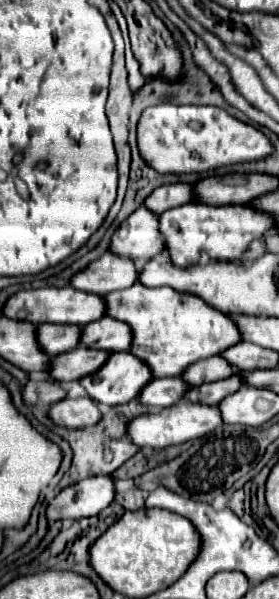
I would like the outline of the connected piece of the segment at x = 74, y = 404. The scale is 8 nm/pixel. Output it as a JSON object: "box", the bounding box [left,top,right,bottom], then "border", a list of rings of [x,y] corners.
{"box":[49,382,103,428],"border":[[[71,382],[67,398],[53,404],[49,408],[49,416],[59,426],[87,428],[87,426],[95,426],[101,420],[103,412],[99,408],[99,404],[95,404],[95,400],[89,400],[87,394],[83,394],[83,392],[77,394],[75,382]]]}

